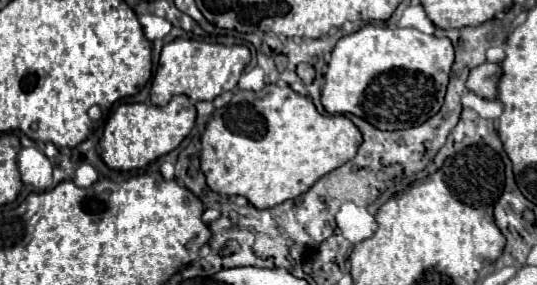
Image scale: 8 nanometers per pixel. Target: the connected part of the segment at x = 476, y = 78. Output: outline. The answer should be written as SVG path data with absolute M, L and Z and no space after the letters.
M485 62L469 72L467 88L483 98L495 98L497 96L497 84L503 70L495 62Z

